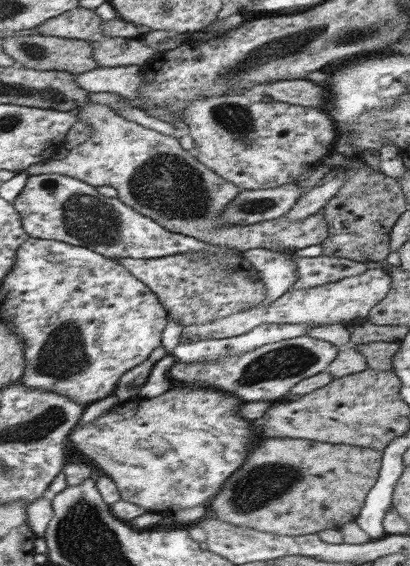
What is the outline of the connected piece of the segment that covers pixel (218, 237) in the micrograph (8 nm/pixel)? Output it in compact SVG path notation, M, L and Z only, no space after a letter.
M90 102L76 112L80 113L80 121L91 126L90 139L72 148L66 159L36 162L25 170L28 176L58 173L72 175L94 187L112 186L120 200L140 214L155 219L169 231L190 234L200 241L236 248L240 252L258 247L284 247L297 251L321 245L328 237L328 224L323 211L296 222L281 217L265 224L220 226L218 217L222 209L242 192L238 186L203 162L198 162L190 151L182 150L174 137L126 120L106 105Z

